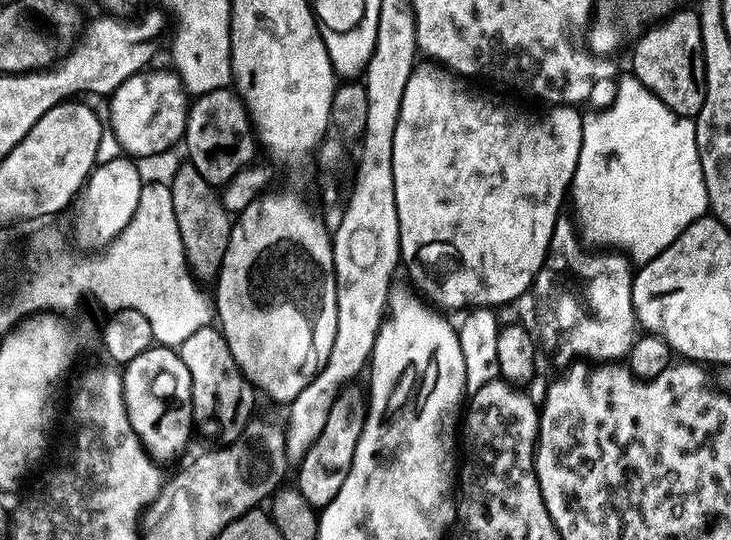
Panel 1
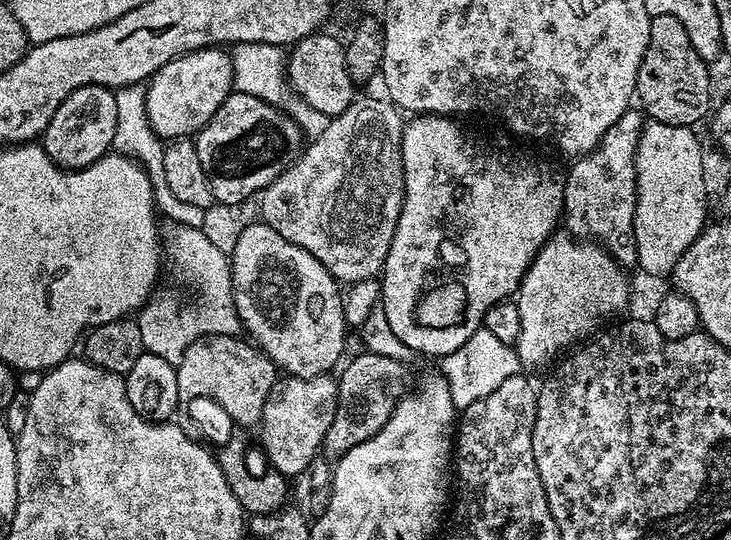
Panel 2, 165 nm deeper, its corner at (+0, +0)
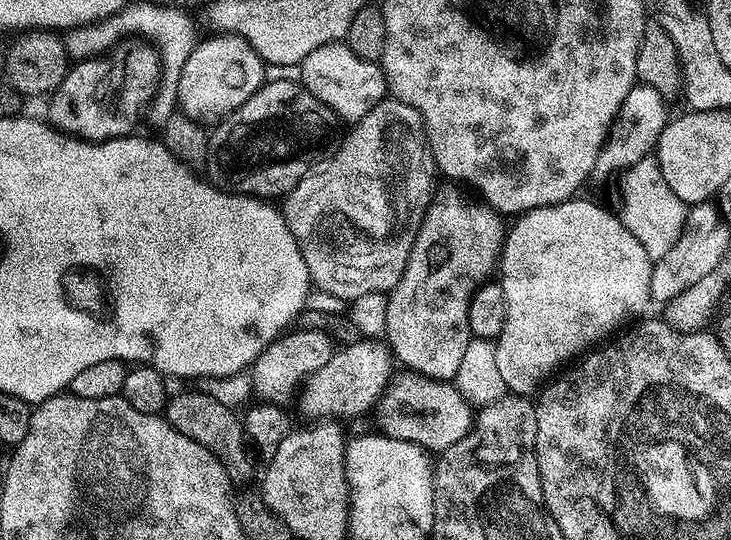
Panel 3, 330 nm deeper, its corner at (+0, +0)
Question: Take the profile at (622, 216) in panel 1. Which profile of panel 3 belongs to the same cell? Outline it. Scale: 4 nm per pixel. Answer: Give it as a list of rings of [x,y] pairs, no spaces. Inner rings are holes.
[[[655,155],[642,158],[642,162],[634,162],[634,166],[623,173],[621,180],[624,181],[620,184],[620,200],[624,203],[624,209],[619,209],[618,215],[624,221],[626,230],[630,230],[630,234],[642,242],[646,254],[654,262],[678,242],[688,217],[689,205],[678,198],[670,186],[666,186],[666,178],[662,178],[662,170]]]

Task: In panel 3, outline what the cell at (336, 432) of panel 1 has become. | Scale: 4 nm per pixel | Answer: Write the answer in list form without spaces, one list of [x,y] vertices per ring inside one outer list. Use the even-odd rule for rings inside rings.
[[[400,370],[388,381],[374,407],[379,435],[405,440],[439,454],[454,446],[472,429],[473,405],[468,403],[455,383],[424,376],[421,372]]]

